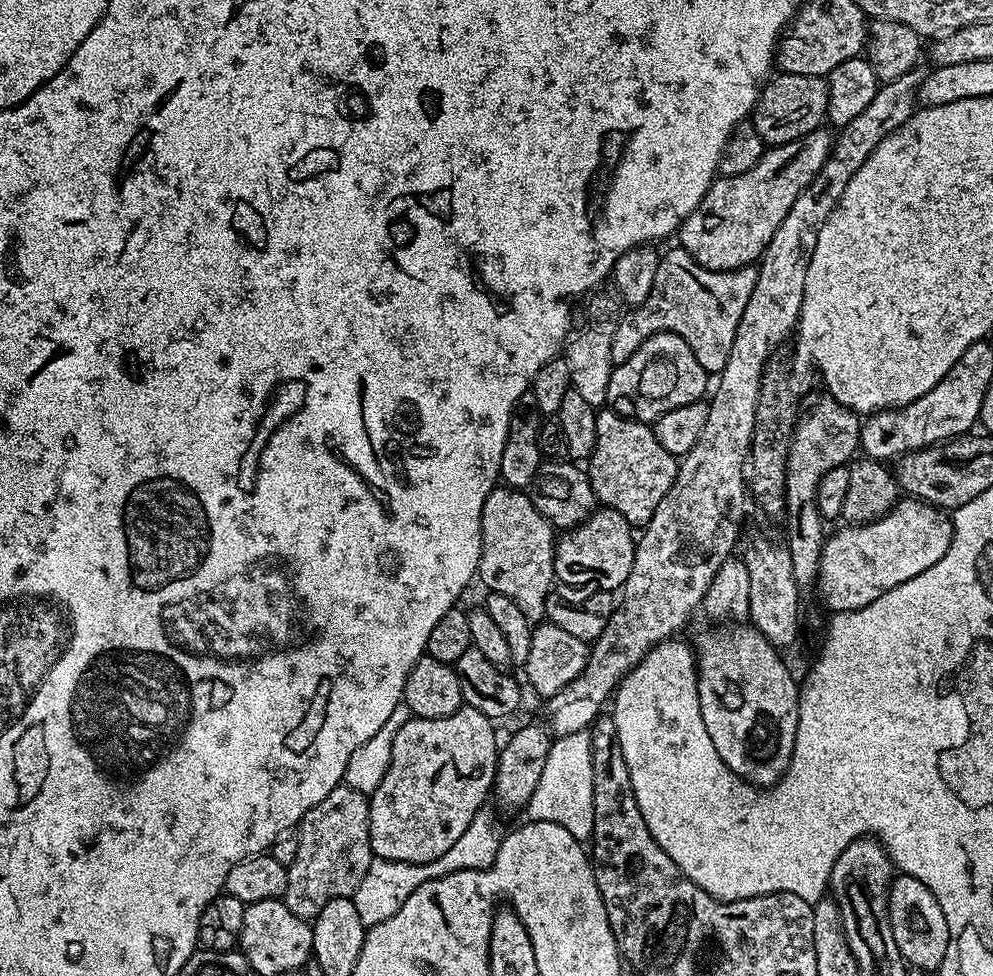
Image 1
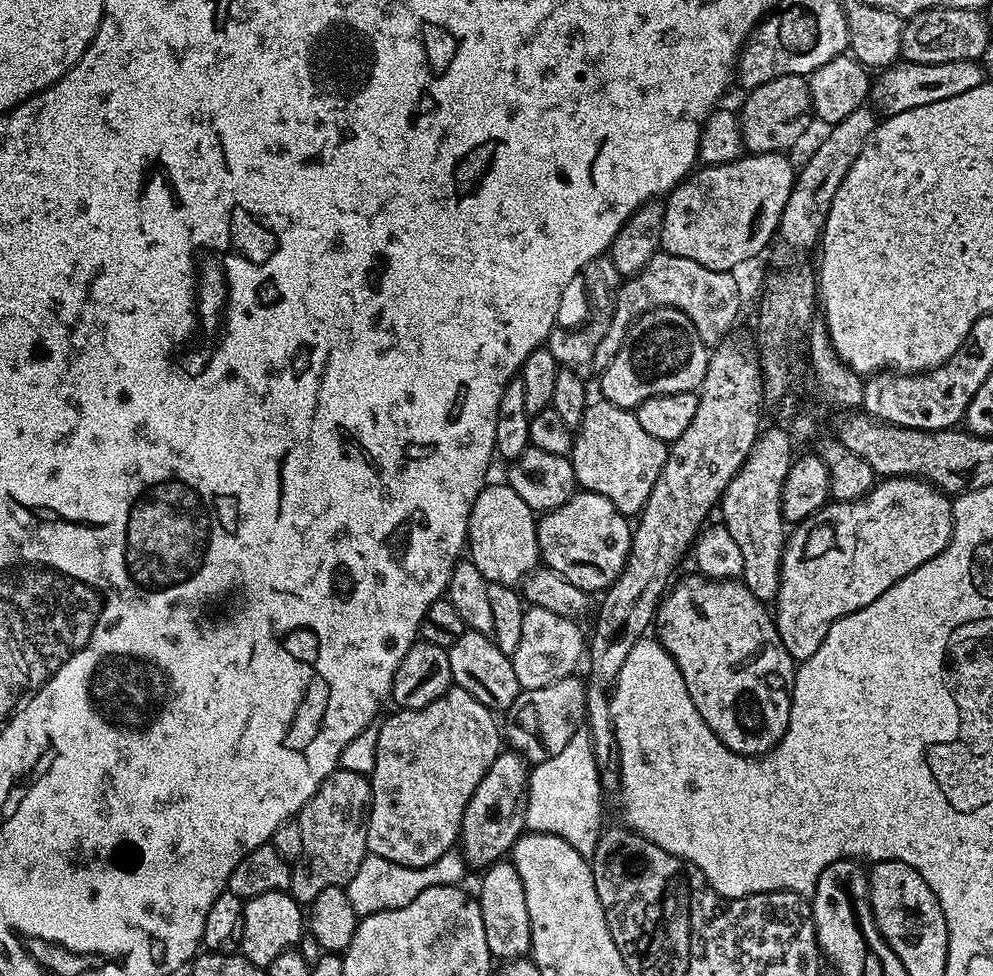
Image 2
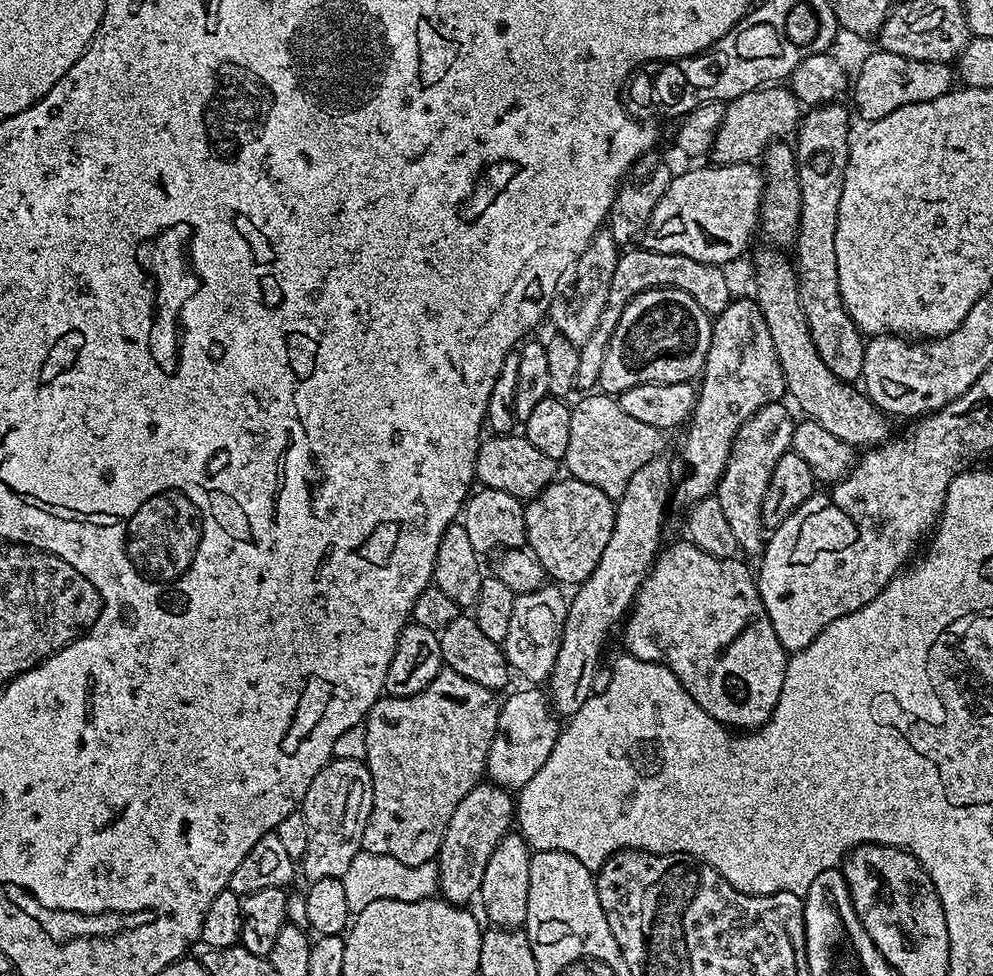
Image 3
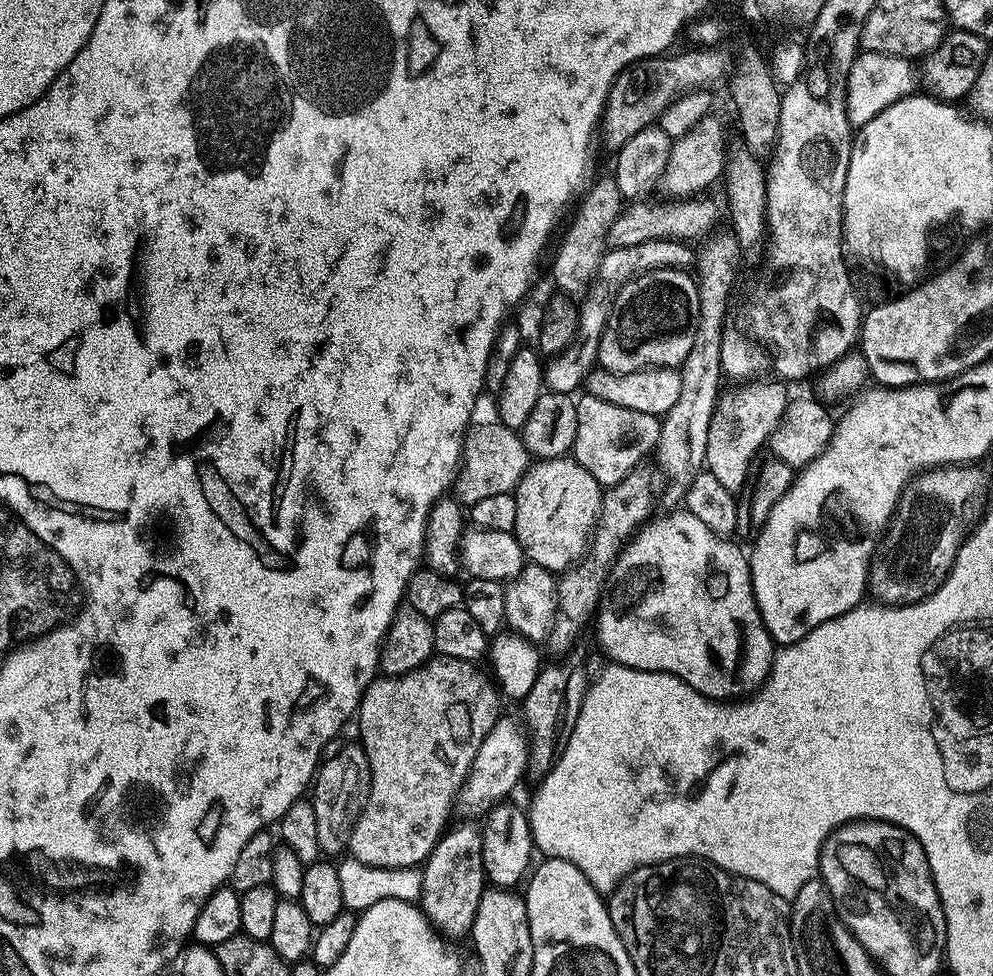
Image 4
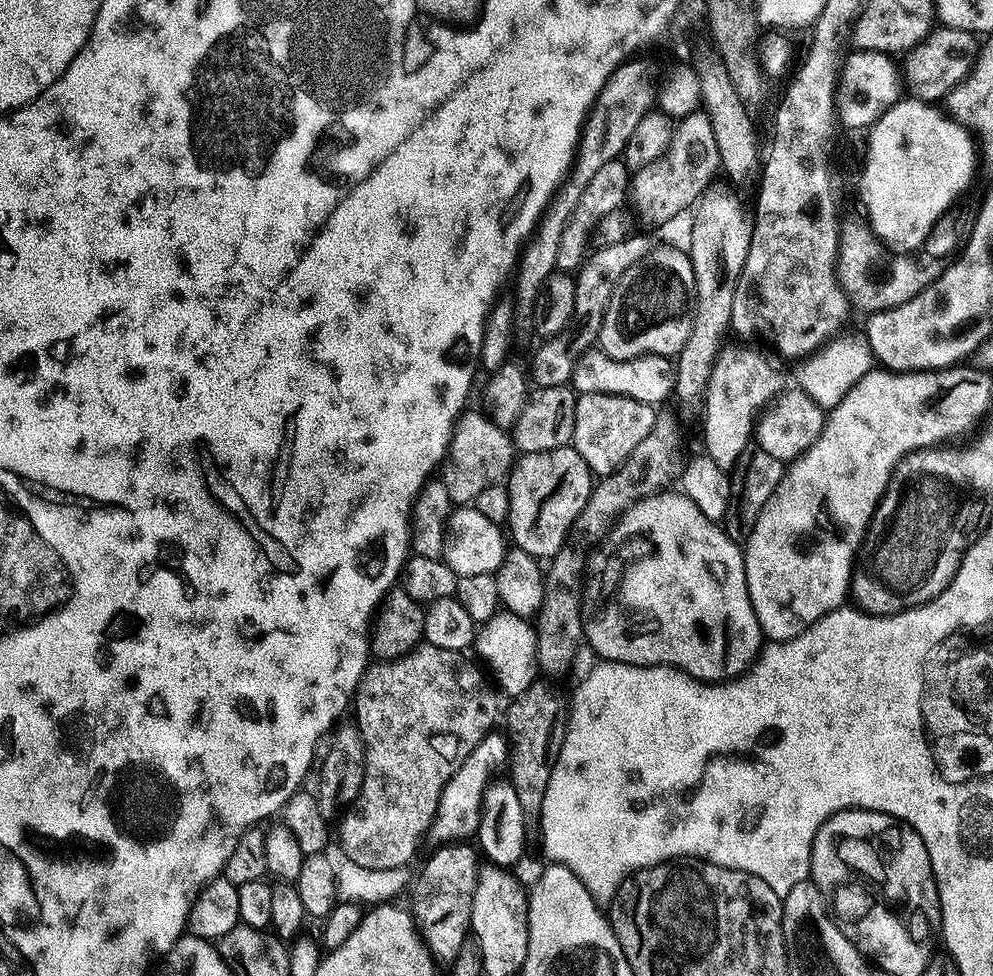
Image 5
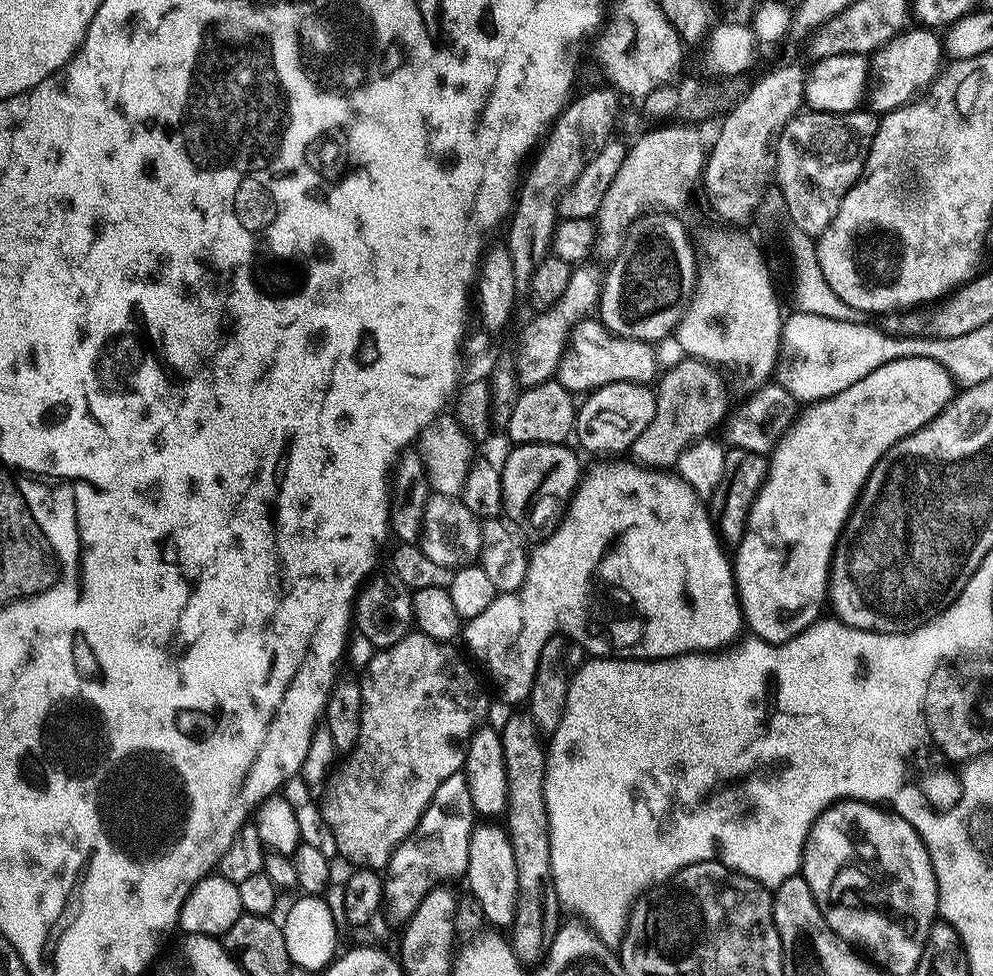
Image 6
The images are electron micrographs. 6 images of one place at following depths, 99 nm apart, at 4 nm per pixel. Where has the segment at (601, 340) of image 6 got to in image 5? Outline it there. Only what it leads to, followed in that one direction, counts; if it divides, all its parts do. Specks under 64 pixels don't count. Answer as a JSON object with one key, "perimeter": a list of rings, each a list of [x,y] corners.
{"perimeter":[[[593,346],[578,358],[570,384],[577,393],[614,394],[660,406],[668,395],[673,395],[676,366],[667,356],[634,356],[629,360],[619,360],[606,354],[599,346]]]}

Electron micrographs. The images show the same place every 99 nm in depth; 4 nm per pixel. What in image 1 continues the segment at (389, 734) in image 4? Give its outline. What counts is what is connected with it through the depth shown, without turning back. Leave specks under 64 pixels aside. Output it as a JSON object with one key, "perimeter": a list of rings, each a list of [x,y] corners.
{"perimeter":[[[467,706],[454,710],[454,714],[450,714],[446,718],[408,719],[406,726],[402,726],[402,730],[398,730],[398,734],[394,736],[394,750],[390,750],[390,766],[386,770],[386,778],[382,778],[382,782],[378,782],[378,790],[372,792],[368,801],[370,846],[373,857],[381,860],[397,860],[407,864],[425,864],[426,862],[434,862],[434,858],[442,858],[442,854],[446,854],[446,850],[450,850],[450,846],[454,846],[454,842],[458,842],[458,838],[462,838],[466,826],[470,826],[470,822],[474,822],[474,814],[478,814],[478,810],[485,807],[487,800],[484,799],[490,796],[496,783],[498,740],[496,744],[496,732],[492,728],[495,728],[493,721],[489,720],[486,714]]]}

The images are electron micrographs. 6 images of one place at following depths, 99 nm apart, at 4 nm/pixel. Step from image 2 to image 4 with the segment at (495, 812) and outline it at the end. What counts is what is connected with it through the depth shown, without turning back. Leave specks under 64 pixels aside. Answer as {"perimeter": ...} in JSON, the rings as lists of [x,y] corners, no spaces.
{"perimeter":[[[468,824],[461,828],[449,827],[424,861],[422,871],[424,877],[418,904],[424,915],[445,937],[467,937],[478,914],[478,902],[482,902],[482,894],[486,891],[481,829]]]}

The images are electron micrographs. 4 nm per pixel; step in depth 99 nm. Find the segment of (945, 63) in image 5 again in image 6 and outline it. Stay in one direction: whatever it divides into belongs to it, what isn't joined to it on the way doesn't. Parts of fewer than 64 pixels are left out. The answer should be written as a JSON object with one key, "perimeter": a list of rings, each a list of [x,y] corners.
{"perimeter":[[[924,26],[909,27],[899,32],[883,48],[876,49],[870,60],[870,68],[874,73],[874,87],[870,92],[871,111],[877,114],[893,112],[895,108],[905,107],[916,96],[915,92],[923,93],[942,71],[940,56],[942,57],[941,37]]]}

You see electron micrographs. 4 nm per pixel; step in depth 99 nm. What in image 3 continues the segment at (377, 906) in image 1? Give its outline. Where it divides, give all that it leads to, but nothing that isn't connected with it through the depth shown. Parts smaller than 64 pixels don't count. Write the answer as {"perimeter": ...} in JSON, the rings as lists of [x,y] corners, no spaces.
{"perimeter":[[[362,850],[354,856],[341,880],[345,887],[349,913],[355,914],[379,900],[418,902],[435,897],[440,886],[440,865],[436,862],[429,862],[418,866],[406,866],[406,862],[398,862],[398,858],[370,854]]]}

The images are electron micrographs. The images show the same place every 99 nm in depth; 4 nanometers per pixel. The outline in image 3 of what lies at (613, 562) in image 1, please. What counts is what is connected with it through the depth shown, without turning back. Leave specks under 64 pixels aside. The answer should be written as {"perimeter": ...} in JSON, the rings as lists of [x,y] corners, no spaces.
{"perimeter":[[[557,478],[524,504],[524,517],[528,535],[527,547],[532,555],[538,558],[545,573],[561,585],[579,586],[584,580],[590,578],[594,566],[598,566],[598,558],[602,558],[602,550],[606,550],[606,542],[610,542],[610,534],[614,530],[616,521],[616,505],[613,497],[598,490],[598,486],[590,486],[590,482]]]}

